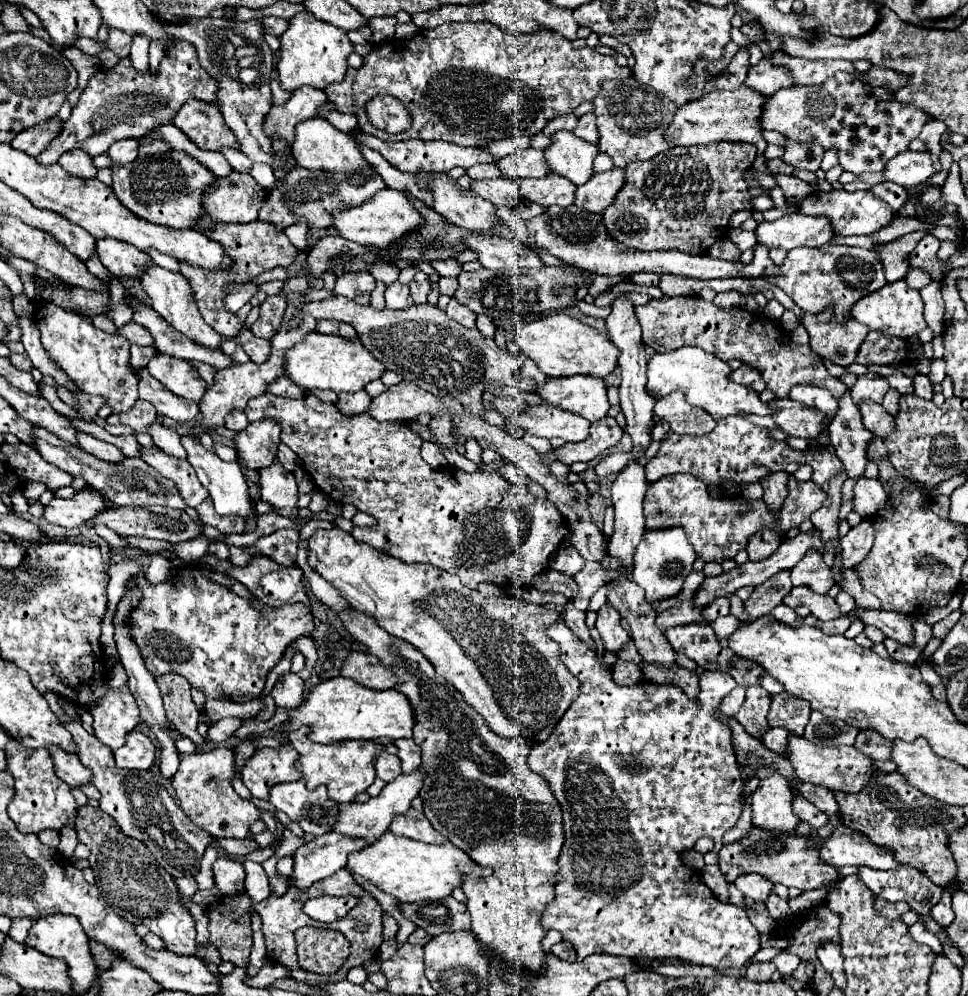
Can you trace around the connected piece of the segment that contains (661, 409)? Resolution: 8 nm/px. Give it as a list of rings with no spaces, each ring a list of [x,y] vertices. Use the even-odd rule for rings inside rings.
[[[672,392],[656,402],[654,416],[668,422],[676,434],[702,436],[716,428],[716,420],[706,412],[686,402],[684,394]]]

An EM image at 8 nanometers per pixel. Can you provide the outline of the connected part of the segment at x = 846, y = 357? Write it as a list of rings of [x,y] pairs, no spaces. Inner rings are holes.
[[[832,310],[824,314],[804,314],[802,326],[810,334],[810,348],[838,366],[850,366],[854,362],[860,342],[864,342],[870,332],[868,326],[854,318],[848,318],[848,322],[840,326],[840,322],[832,318]]]

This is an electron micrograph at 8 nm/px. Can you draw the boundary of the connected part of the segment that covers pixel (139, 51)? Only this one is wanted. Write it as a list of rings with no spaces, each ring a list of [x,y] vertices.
[[[132,36],[129,57],[132,65],[139,72],[149,69],[148,38],[146,36]]]

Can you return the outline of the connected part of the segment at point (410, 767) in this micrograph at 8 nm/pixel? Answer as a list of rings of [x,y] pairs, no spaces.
[[[398,740],[398,758],[402,760],[402,772],[412,774],[420,766],[420,746],[416,746],[414,740]]]

